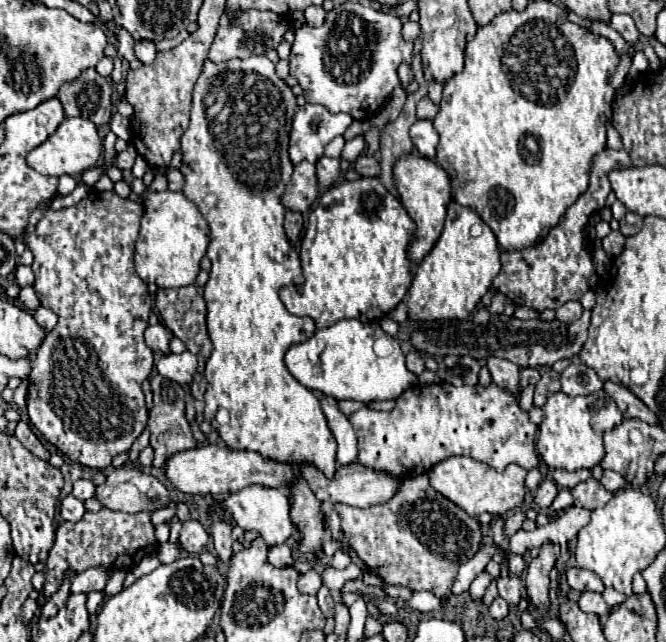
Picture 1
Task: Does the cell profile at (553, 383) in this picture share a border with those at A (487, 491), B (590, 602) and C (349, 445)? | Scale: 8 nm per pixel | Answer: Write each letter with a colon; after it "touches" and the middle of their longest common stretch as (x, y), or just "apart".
A: apart
B: apart
C: apart

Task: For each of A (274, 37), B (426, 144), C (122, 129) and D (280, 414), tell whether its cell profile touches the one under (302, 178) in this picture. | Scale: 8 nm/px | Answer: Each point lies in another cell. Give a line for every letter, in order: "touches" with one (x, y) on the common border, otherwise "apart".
A: apart
B: apart
C: apart
D: touches (284, 189)

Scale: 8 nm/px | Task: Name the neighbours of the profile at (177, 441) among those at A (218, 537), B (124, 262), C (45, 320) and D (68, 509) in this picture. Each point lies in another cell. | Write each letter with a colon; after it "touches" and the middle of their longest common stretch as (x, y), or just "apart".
A: apart
B: touches (147, 419)
C: apart
D: apart

